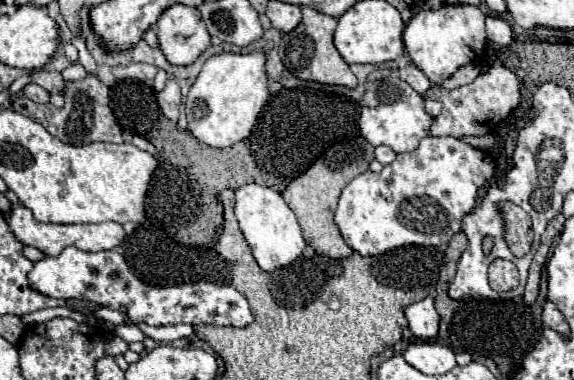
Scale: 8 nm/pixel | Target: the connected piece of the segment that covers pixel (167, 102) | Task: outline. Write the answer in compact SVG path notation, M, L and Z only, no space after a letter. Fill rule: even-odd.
M168 79L166 81L166 87L156 95L158 99L158 105L162 109L162 113L172 121L176 123L178 121L178 107L180 107L180 101L182 101L182 95L180 95L180 87L174 79Z

